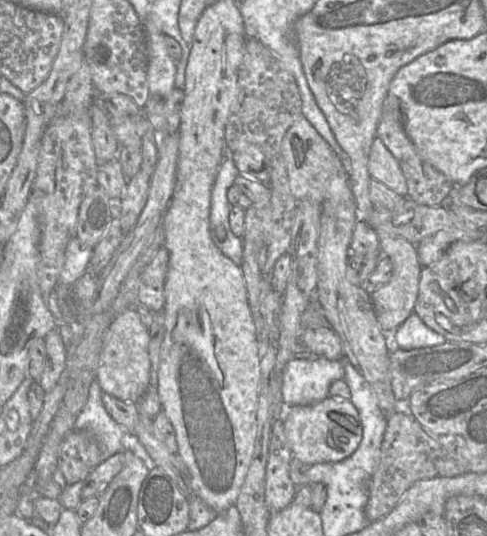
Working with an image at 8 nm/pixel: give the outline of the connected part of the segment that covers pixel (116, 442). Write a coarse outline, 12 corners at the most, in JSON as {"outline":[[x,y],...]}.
{"outline":[[93,382],[74,431],[95,439],[102,461],[132,451],[151,464],[138,438],[116,423]]}

